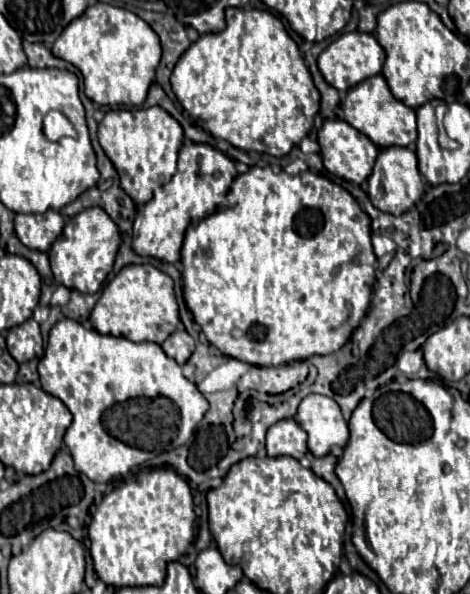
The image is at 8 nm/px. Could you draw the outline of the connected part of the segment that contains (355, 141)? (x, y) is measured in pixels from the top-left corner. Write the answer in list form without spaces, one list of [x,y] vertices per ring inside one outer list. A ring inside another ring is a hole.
[[[326,120],[326,124],[318,132],[318,144],[322,148],[320,156],[324,160],[326,170],[334,176],[340,176],[356,184],[362,184],[370,176],[372,164],[378,156],[378,148],[374,146],[374,142],[366,138],[362,132],[358,132],[356,128],[352,128],[346,120]],[[324,150],[326,150],[326,156],[324,156]]]

